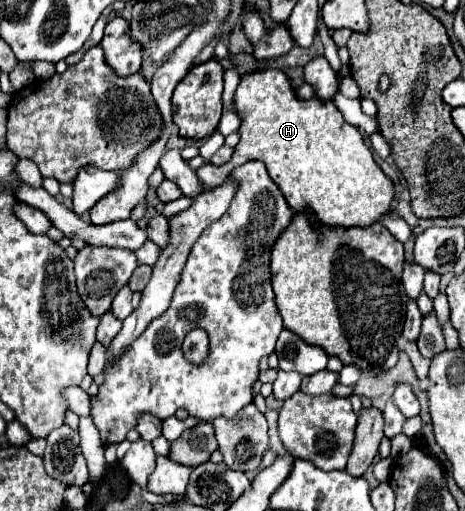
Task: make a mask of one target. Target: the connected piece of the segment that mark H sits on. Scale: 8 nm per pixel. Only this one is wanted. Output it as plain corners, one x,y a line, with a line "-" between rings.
261,70
253,72
241,78
239,88
235,92
235,104
237,114
241,118
241,140
235,146
235,154
229,164
215,166
207,162
203,168
197,170
201,182
205,182
205,190
219,186
225,182
231,174
231,168
237,168
249,160
261,160
265,162
269,176
273,182
281,188
287,204
295,212
313,212
313,222
321,226
363,226
367,228
371,222
379,222
385,214
395,212
393,200
395,200
395,188
393,182
385,176
385,172
379,168
379,164
373,158
373,152
369,146
365,146
361,132
345,122
343,114
331,100
299,100
295,96
295,90
281,70

